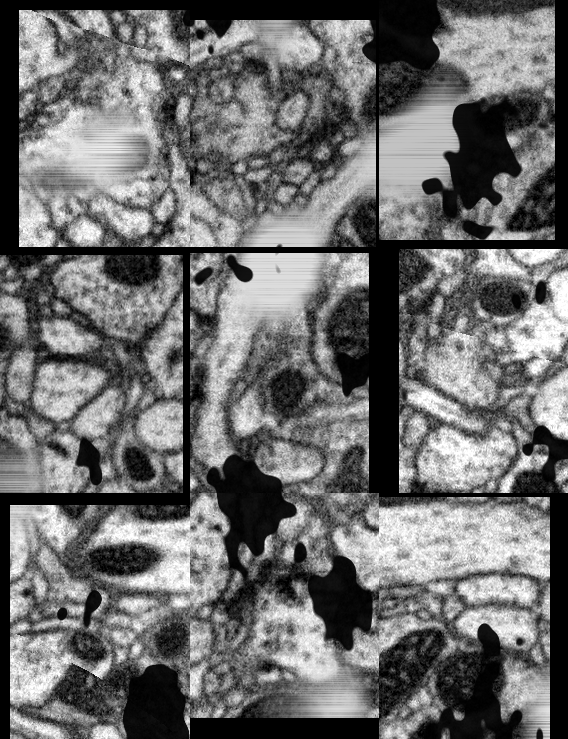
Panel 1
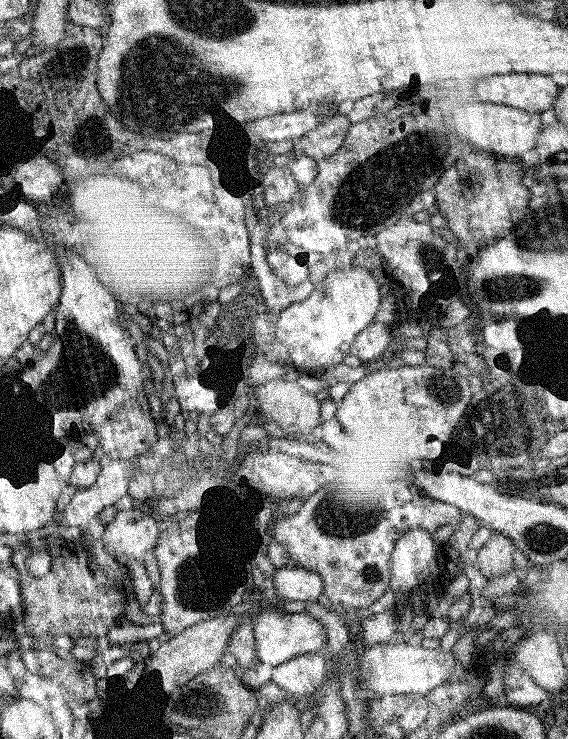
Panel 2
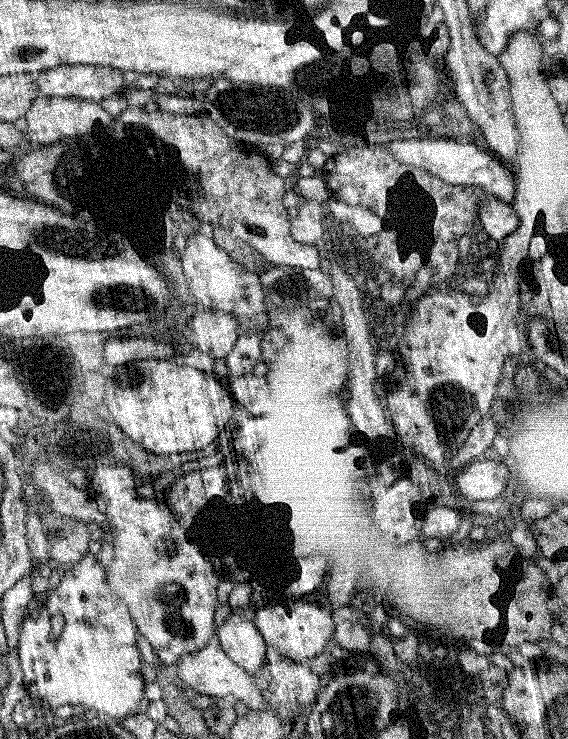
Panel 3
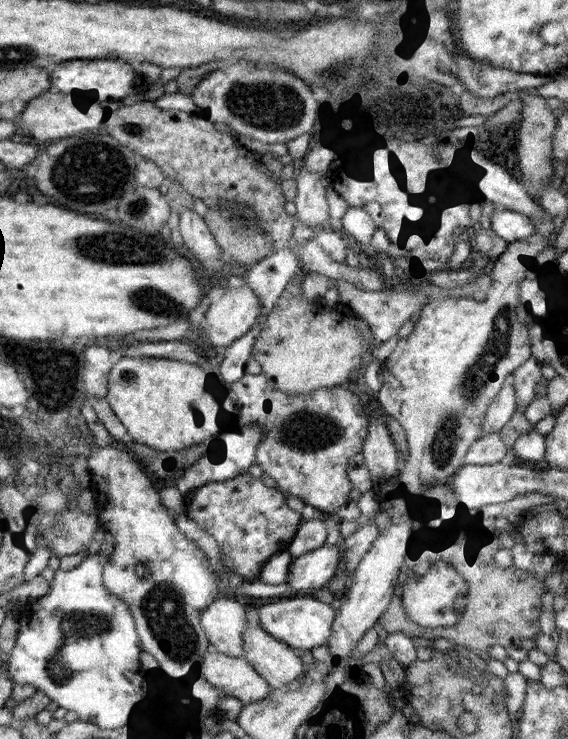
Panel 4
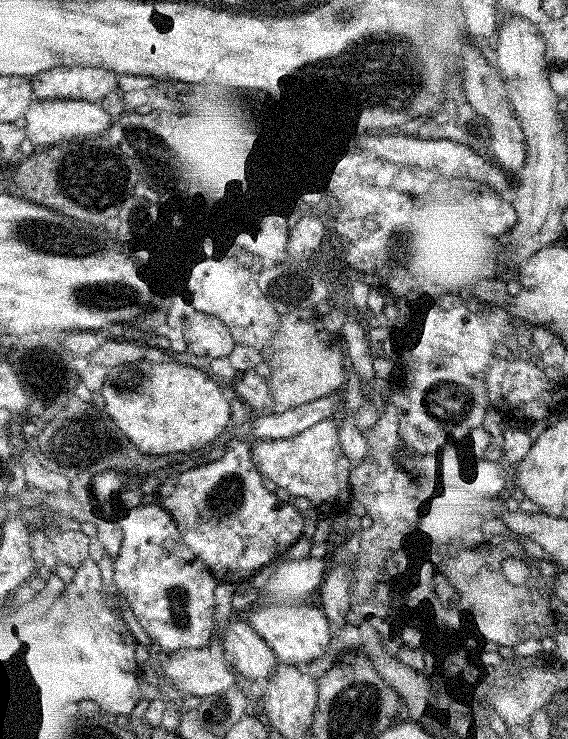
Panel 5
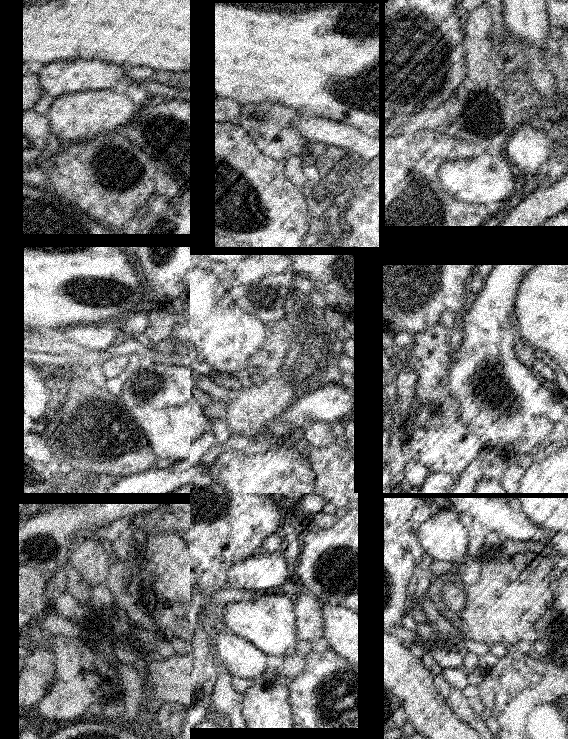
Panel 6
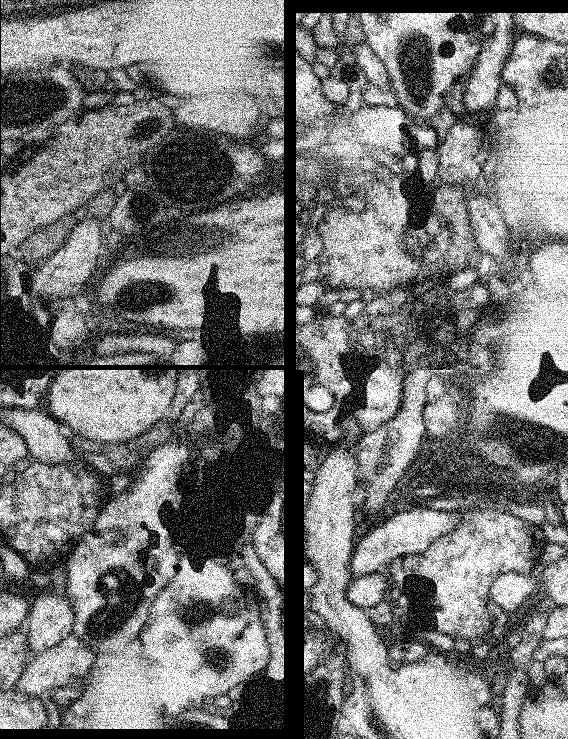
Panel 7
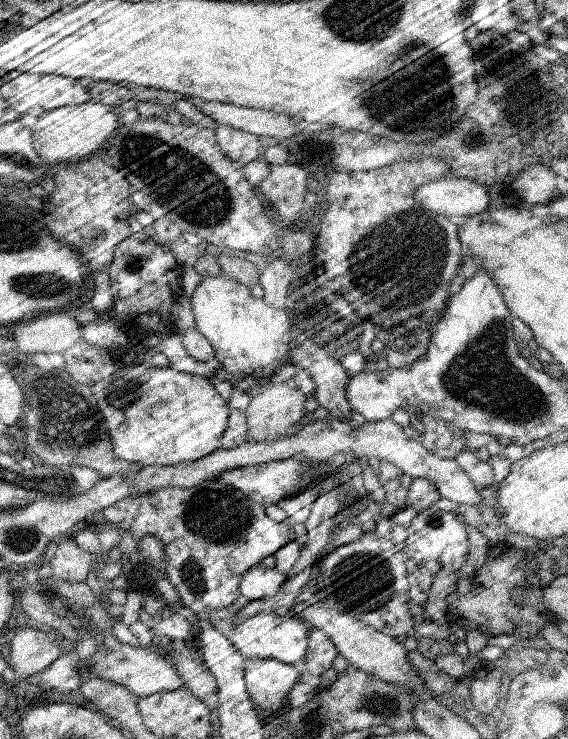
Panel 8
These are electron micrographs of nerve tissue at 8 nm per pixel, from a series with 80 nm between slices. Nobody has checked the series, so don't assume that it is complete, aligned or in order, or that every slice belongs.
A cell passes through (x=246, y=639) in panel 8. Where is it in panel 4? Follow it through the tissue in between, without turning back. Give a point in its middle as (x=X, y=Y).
(x=303, y=622)

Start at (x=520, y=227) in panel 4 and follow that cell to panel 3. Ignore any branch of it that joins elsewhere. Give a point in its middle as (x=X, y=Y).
(x=499, y=219)

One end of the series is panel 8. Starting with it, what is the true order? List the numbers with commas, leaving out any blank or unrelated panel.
8, 2, 6, 1, 5, 3, 7, 4

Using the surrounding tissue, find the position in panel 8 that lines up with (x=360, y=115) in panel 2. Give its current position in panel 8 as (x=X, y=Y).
(x=207, y=115)

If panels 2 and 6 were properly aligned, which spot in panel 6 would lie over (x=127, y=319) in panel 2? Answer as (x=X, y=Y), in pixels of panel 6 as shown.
(x=444, y=337)

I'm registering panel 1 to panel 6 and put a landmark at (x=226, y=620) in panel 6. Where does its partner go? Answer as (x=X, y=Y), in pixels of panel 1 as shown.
(x=107, y=386)

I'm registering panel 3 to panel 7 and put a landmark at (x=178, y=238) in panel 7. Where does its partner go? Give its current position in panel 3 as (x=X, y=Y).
(x=105, y=243)

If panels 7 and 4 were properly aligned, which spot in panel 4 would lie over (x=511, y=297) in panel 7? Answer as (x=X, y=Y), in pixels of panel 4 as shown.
(x=352, y=654)

